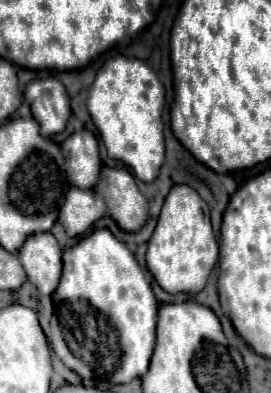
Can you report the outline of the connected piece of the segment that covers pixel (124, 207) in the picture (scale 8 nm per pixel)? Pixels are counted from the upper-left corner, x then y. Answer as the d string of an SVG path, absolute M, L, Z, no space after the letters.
M103 167L99 183L95 185L95 191L105 199L109 215L117 221L117 225L123 231L139 231L147 219L147 199L137 189L135 177L123 169L123 167Z

